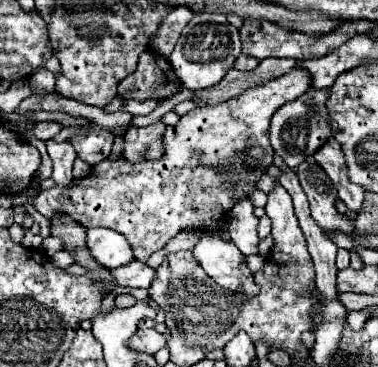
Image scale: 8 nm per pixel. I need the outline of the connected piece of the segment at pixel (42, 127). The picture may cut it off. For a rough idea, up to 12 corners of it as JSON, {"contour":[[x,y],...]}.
{"contour":[[39,121],[31,133],[37,139],[49,141],[61,129],[61,123]]}

